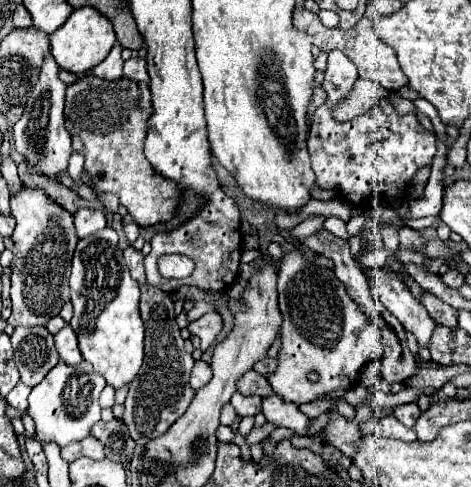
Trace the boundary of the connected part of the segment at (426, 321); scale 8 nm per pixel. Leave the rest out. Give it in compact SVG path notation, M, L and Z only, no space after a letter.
M371 270L371 290L373 296L403 324L403 328L417 338L419 348L429 348L435 322L425 312L425 306L411 296L411 290L405 288L399 280L387 276L387 272Z

